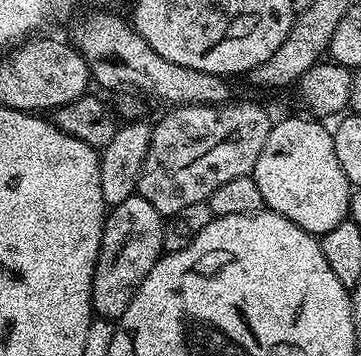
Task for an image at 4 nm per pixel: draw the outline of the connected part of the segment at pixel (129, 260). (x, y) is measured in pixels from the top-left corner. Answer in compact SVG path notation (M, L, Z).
M139 195L111 206L104 219L102 243L92 280L92 308L97 318L119 319L124 314L136 288L162 255L164 222L165 218L154 205Z

